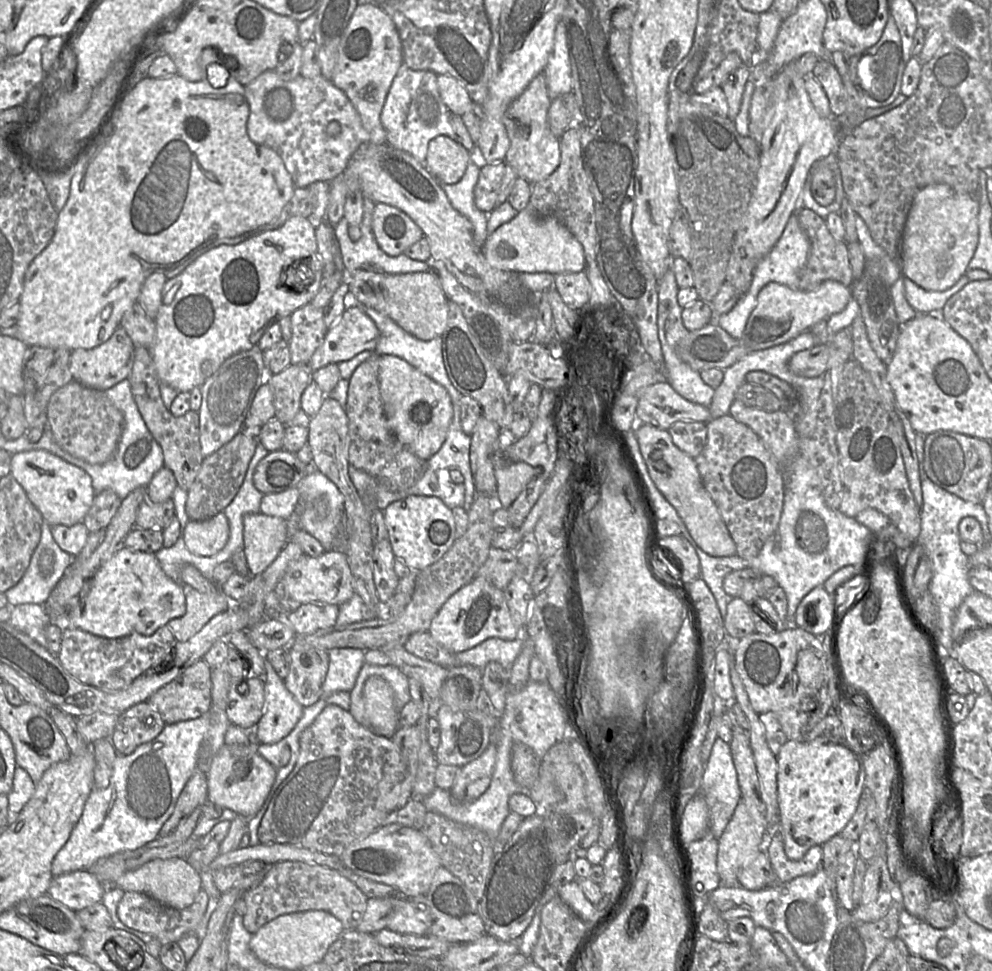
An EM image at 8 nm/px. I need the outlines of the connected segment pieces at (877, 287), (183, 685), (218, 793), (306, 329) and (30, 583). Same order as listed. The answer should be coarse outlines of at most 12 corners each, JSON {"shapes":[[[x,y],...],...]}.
{"shapes":[[[866,260],[850,287],[868,339],[887,365],[899,322],[884,271]],[[198,660],[147,702],[165,725],[211,707],[211,671]],[[224,744],[207,773],[207,801],[246,818],[276,769],[258,745]],[[308,303],[290,315],[291,364],[306,365],[323,343],[324,310]],[[43,521],[40,540],[6,606],[44,605],[71,565]]]}

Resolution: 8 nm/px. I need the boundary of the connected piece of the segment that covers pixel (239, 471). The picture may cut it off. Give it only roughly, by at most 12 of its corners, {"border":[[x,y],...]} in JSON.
{"border":[[238,433],[203,458],[188,490],[190,520],[238,493],[258,440]]}

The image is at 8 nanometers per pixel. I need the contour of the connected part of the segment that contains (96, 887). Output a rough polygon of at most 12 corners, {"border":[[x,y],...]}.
{"border":[[88,870],[52,878],[47,895],[73,911],[107,887]]}

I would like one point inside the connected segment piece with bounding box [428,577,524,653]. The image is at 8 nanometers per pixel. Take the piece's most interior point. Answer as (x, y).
(477, 611)

